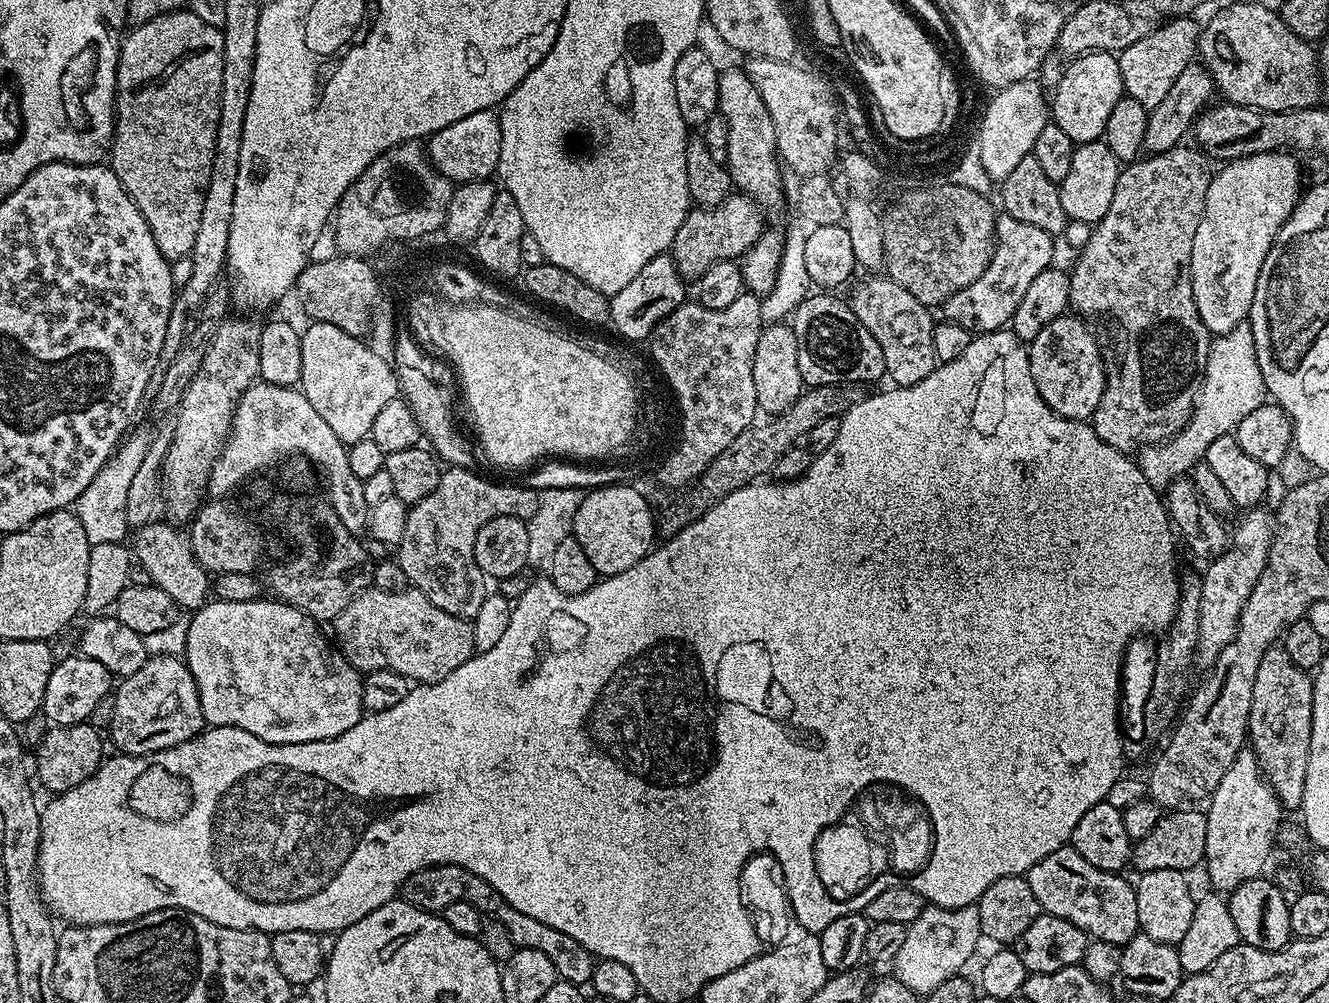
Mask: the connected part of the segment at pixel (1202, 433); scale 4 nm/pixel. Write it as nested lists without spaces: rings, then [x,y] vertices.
[[[1245,322],[1234,326],[1230,334],[1217,336],[1208,347],[1204,379],[1196,396],[1196,409],[1186,426],[1163,444],[1150,444],[1138,452],[1138,463],[1146,482],[1163,493],[1179,476],[1191,473],[1196,463],[1203,461],[1206,450],[1214,438],[1235,433],[1238,422],[1247,418],[1258,406],[1266,403],[1262,370],[1258,368],[1258,354],[1254,348],[1252,325]]]

